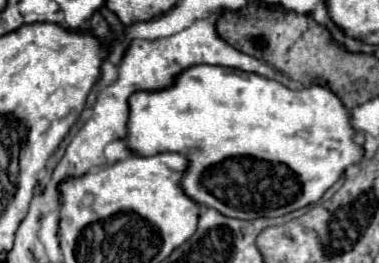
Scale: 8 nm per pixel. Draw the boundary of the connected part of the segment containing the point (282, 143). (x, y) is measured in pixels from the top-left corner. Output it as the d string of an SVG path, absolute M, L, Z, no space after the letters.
M191 66L187 70L183 70L181 74L175 76L173 84L169 88L163 90L155 90L155 92L135 92L129 98L129 122L127 122L127 134L125 134L125 144L131 152L135 152L137 156L153 156L159 152L177 152L181 156L185 156L189 160L189 166L181 178L181 188L183 192L197 202L199 206L207 206L207 208L215 208L217 212L221 212L223 216L229 218L241 218L241 220L253 220L253 218L261 218L261 216L269 216L269 218L277 218L277 216L285 216L293 210L299 210L303 206L309 206L313 202L317 202L337 180L339 176L345 172L347 166L357 164L363 158L363 148L359 144L353 142L355 130L349 124L349 112L345 110L345 106L341 104L341 100L327 88L323 86L309 86L303 90L289 90L287 86L263 78L259 74L249 74L235 70L235 68L223 68L223 66Z

